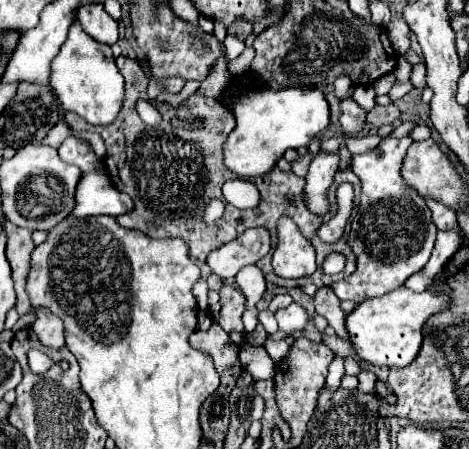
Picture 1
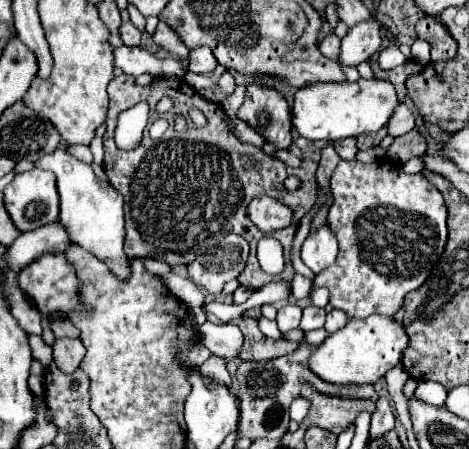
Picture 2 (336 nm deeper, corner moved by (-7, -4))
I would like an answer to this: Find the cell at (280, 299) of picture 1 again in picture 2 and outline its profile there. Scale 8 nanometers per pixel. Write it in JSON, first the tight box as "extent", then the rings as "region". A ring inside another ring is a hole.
{"extent":[301,306,325,332],"region":[[[307,306],[303,308],[303,318],[301,318],[301,328],[305,332],[315,330],[315,328],[323,328],[325,324],[325,308],[317,308],[317,306]]]}

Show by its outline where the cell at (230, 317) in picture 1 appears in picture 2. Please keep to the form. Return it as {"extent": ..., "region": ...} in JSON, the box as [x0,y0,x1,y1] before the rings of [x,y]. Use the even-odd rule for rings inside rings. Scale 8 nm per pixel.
{"extent":[235,317,299,362],"region":[[[241,317],[235,322],[243,332],[244,344],[241,348],[239,358],[249,360],[249,362],[259,362],[259,360],[271,360],[279,356],[287,356],[299,348],[297,342],[289,340],[271,340],[259,330],[259,322],[255,318]]]}

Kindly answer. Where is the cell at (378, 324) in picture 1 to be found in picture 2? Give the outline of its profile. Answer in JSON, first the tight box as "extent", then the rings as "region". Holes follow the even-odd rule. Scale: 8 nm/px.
{"extent":[311,314,407,384],"region":[[[381,314],[367,316],[363,320],[349,320],[341,330],[329,334],[321,346],[311,354],[311,370],[333,384],[363,384],[377,382],[387,370],[401,364],[403,350],[407,348],[407,332],[395,318]]]}

